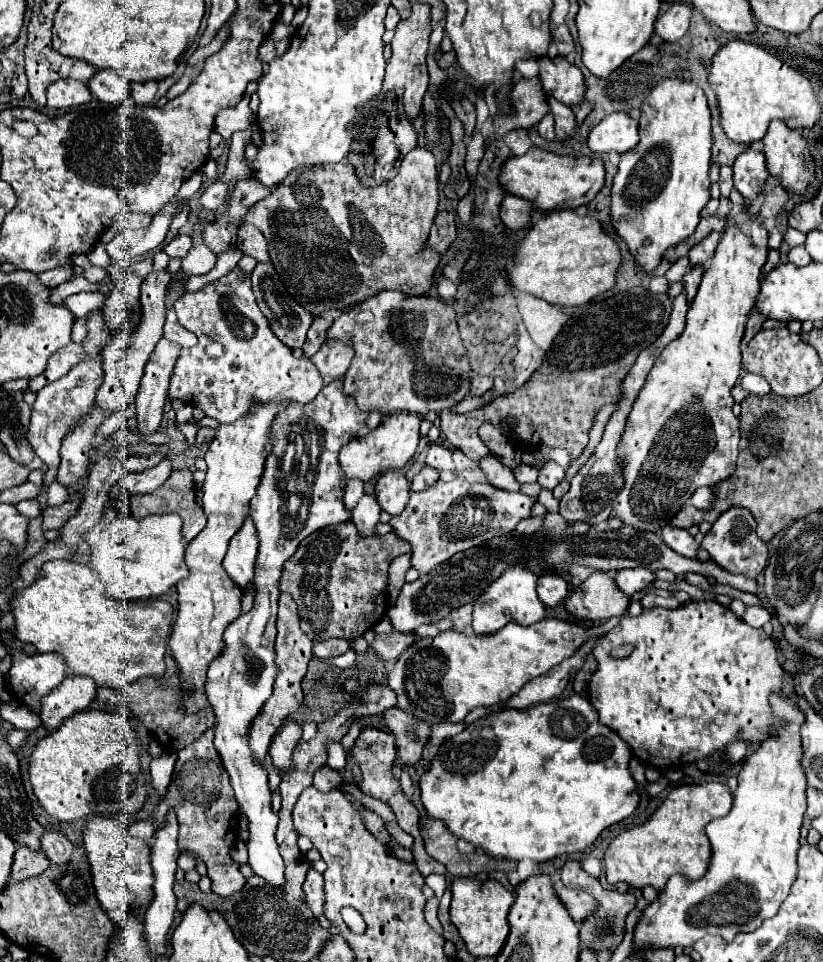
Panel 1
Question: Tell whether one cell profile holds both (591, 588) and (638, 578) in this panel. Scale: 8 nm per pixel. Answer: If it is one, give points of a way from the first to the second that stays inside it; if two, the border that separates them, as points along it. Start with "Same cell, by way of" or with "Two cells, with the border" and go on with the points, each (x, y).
Two cells, with the border (614, 574), (616, 585), (620, 588), (620, 591), (626, 593), (626, 595), (631, 596)

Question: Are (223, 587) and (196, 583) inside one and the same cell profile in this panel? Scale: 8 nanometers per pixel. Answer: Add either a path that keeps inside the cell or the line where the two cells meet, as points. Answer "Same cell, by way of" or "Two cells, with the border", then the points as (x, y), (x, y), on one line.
Same cell, by way of (209, 576)

